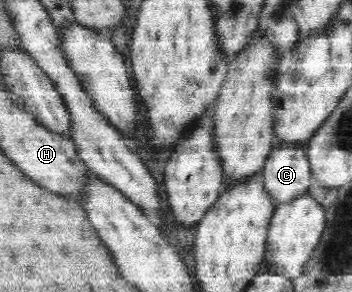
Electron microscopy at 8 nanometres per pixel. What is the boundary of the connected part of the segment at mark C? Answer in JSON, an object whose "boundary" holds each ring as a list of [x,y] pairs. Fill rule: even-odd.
{"boundary":[[[307,139],[277,141],[267,155],[264,167],[264,184],[267,191],[279,203],[293,197],[301,197],[308,191],[313,180],[312,167],[308,158]]]}

